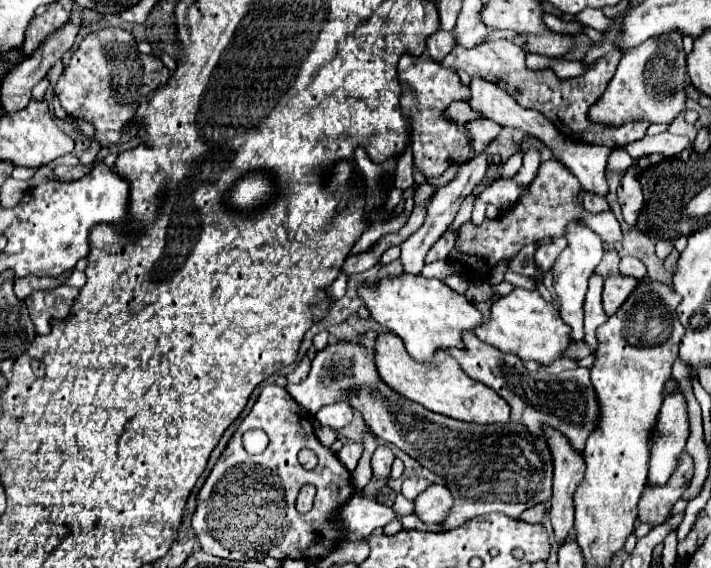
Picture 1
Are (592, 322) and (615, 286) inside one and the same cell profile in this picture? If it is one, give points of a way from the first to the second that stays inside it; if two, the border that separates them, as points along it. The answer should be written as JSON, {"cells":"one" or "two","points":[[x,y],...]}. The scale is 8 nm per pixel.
{"cells":"two","points":[[605,280],[602,291],[602,307],[604,308],[604,311],[606,312],[606,315],[608,317]]}

